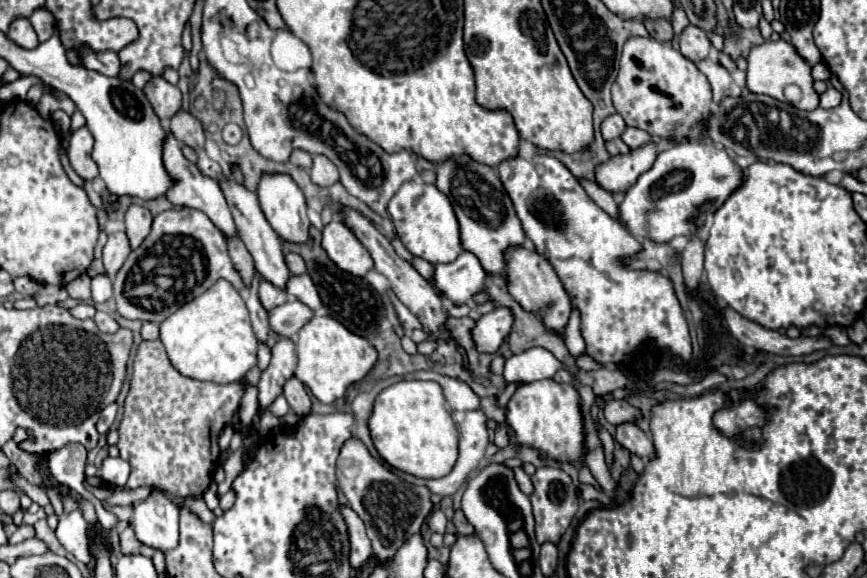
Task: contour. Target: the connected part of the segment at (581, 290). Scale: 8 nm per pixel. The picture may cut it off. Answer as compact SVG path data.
M510 157L498 165L498 175L526 237L540 255L548 257L572 305L580 309L586 353L592 353L602 365L618 365L640 341L652 339L660 349L670 349L682 363L690 363L690 331L670 279L654 271L626 271L622 267L620 259L640 251L640 241L590 199L556 157Z

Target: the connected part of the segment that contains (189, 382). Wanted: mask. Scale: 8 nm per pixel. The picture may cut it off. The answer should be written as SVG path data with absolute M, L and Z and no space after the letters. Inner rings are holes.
M142 341L134 357L130 393L126 397L124 417L118 427L120 457L126 459L132 467L124 487L126 489L160 487L172 497L202 497L202 493L208 489L212 481L212 473L218 467L218 459L220 459L218 433L224 425L230 423L232 415L238 411L242 391L244 387L240 383L220 385L220 383L196 381L196 379L184 377L180 371L172 367L164 351L164 345L160 341Z

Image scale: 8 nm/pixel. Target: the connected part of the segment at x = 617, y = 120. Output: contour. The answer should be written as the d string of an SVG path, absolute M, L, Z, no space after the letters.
M618 113L608 115L608 117L602 121L602 127L600 127L602 137L604 137L606 141L620 137L620 133L624 131L624 125L626 125L626 123L624 123L624 119L622 119Z

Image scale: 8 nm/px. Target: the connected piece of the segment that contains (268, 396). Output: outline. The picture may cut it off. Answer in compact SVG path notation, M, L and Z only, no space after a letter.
M280 337L272 347L272 361L262 371L258 381L258 401L262 407L270 407L270 403L280 395L284 381L294 375L296 369L296 345L290 337Z

